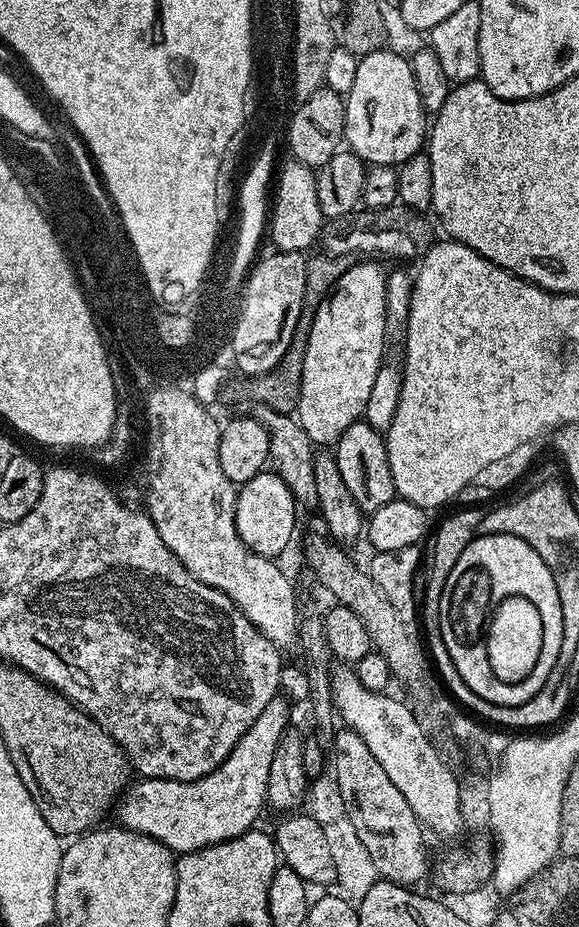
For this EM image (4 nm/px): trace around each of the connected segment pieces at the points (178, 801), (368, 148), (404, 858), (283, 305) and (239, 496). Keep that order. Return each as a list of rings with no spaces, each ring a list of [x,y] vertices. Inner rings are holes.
[[[278,694],[266,702],[262,714],[254,718],[254,726],[238,738],[234,750],[210,774],[197,780],[140,778],[137,784],[129,783],[118,801],[119,827],[146,834],[165,844],[174,854],[196,852],[253,831],[252,823],[266,808],[274,750],[278,750],[278,742],[282,742],[289,727],[288,704]]]
[[[379,50],[359,57],[358,74],[354,74],[354,86],[350,86],[344,101],[344,144],[368,166],[405,164],[426,144],[426,113],[422,106],[422,98],[418,98],[418,86],[414,86],[414,74],[409,57],[388,51]]]
[[[343,731],[335,733],[331,746],[330,764],[336,767],[335,791],[345,803],[350,822],[354,824],[363,846],[369,850],[379,875],[395,884],[416,886],[428,872],[428,852],[424,849],[425,829],[414,810],[410,810],[410,802],[402,798],[402,790],[390,782],[386,770],[378,766],[378,758],[370,754],[370,746],[362,742],[357,732]]]
[[[274,252],[271,260],[260,256],[254,265],[259,271],[253,276],[244,317],[236,332],[236,355],[249,372],[262,373],[264,368],[272,371],[278,366],[276,360],[290,346],[290,336],[298,326],[302,294],[306,294],[306,259],[298,252],[283,252],[280,256]]]
[[[272,470],[259,472],[250,482],[239,485],[236,493],[234,522],[238,538],[254,554],[269,558],[280,558],[288,548],[292,535],[296,532],[296,514],[298,507],[286,483]]]

